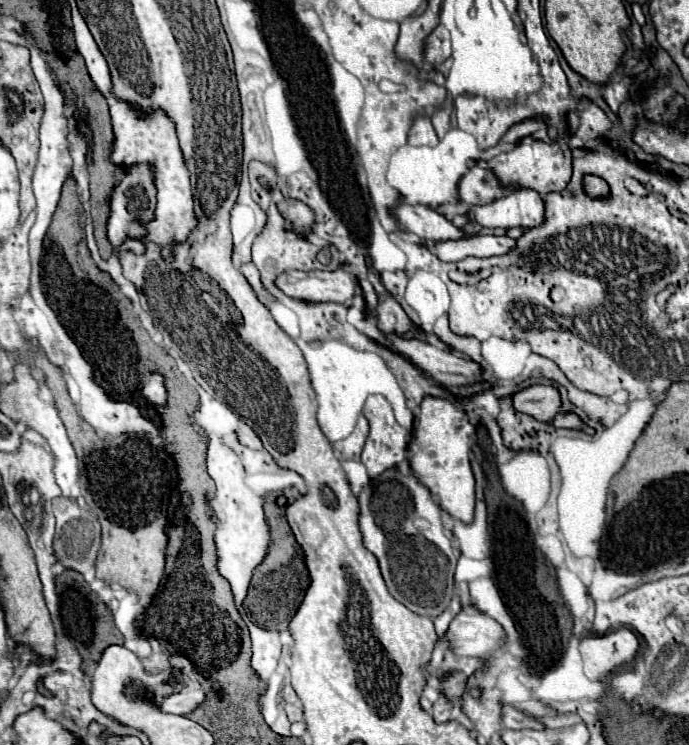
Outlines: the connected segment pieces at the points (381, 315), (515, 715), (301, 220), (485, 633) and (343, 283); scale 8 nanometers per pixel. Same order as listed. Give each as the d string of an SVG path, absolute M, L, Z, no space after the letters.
M379 299L379 311L377 311L377 323L385 333L395 333L403 339L419 339L419 341L427 341L427 333L423 329L419 329L409 315L403 311L403 307L391 299Z
M503 707L503 725L507 729L545 729L545 725L533 717L527 717L525 713L513 709L513 707Z
M281 199L277 205L279 205L283 217L293 225L295 235L301 235L301 229L309 229L311 227L315 217L313 217L311 209L305 203L293 201L293 199Z
M459 613L449 625L449 639L455 655L475 657L499 651L507 643L507 633L489 615Z
M339 269L333 273L327 271L289 271L277 277L277 285L291 297L295 299L303 299L303 301L333 301L333 303L343 303L343 305L351 305L351 301L355 299L357 293L357 277L353 277L351 273Z

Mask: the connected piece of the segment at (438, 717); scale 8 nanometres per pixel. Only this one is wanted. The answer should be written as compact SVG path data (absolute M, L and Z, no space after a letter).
M441 693L439 699L437 699L435 705L433 705L433 711L431 711L431 715L433 715L433 719L435 719L437 723L451 719L451 715L447 715L447 705L451 705L451 701L447 699L445 693Z

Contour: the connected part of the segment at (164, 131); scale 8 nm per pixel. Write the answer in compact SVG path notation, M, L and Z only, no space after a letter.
M111 95L107 97L107 101L109 101L113 125L117 127L113 129L115 141L111 145L111 163L125 171L131 165L139 165L139 163L149 165L153 169L153 183L157 189L157 205L155 205L153 219L151 221L137 219L137 225L145 227L145 235L127 237L119 245L119 253L143 255L147 253L145 243L151 241L159 247L165 261L175 261L175 247L187 241L195 225L199 225L199 221L195 221L195 199L191 193L189 169L187 169L187 161L183 161L183 151L179 149L175 123L171 121L171 117L167 117L167 113L163 113L163 109L155 109L149 113L135 103L129 103L129 101L125 103Z

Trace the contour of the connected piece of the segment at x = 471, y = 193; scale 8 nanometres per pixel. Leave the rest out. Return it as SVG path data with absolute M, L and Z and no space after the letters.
M479 165L471 167L459 181L459 197L463 203L469 205L487 205L499 197L505 197L511 191L515 189L499 189L499 181L491 177L491 169Z

